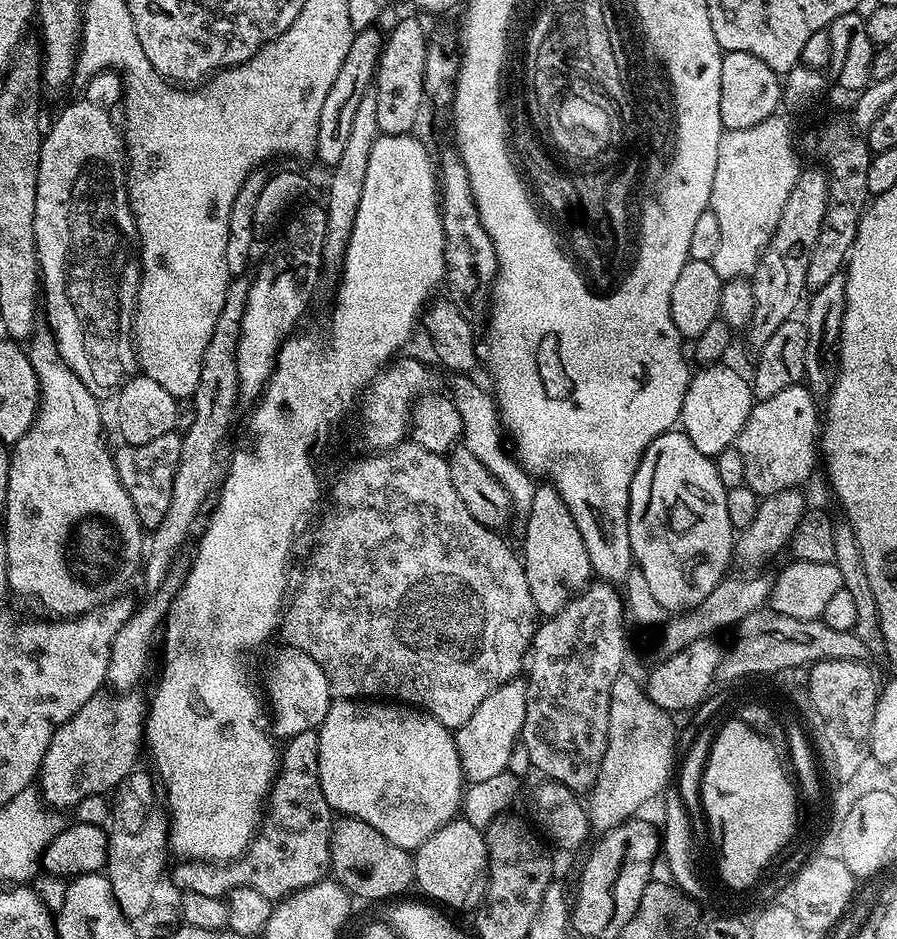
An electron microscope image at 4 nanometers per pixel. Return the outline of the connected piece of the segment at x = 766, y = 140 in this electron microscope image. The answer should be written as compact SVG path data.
M783 115L766 118L766 122L758 122L758 126L750 126L746 130L727 130L718 142L718 170L714 170L710 205L714 218L718 218L718 250L714 250L711 261L723 281L739 276L748 278L755 272L760 256L778 226L778 218L782 218L782 206L786 206L786 198L790 198L790 190L794 190L794 182L802 171L802 164L796 161L796 152L792 149L789 117Z

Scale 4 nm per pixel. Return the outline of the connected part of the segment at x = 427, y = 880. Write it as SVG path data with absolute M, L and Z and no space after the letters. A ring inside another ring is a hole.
M457 818L442 826L434 834L430 834L426 842L422 842L414 852L414 884L417 889L420 887L425 892L424 896L429 901L445 909L475 909L484 899L484 890L488 887L488 842L485 833L472 826L467 820Z

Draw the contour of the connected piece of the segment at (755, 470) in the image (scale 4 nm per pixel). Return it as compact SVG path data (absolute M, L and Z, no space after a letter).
M803 383L786 386L786 390L753 403L750 418L746 418L746 426L742 426L734 447L742 454L745 484L760 497L800 488L818 468L822 416L816 413L816 404L817 397Z

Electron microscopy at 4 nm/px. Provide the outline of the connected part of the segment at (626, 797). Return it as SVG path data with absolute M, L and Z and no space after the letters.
M629 674L614 678L614 686L610 686L610 726L608 727L608 745L602 758L602 766L598 770L598 778L586 796L588 821L597 833L609 832L617 828L625 820L635 817L643 804L659 797L674 776L674 760L672 751L676 748L676 728L672 725L673 717L661 710L657 704L650 702L647 691Z

